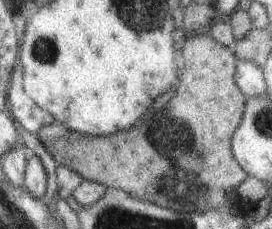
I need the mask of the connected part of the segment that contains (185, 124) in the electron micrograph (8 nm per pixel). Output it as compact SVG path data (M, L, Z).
M205 30L184 37L180 51L182 70L176 96L164 106L164 114L146 114L144 122L140 120L132 128L105 137L83 135L58 122L42 126L36 136L58 164L77 172L85 181L96 181L107 188L123 190L134 198L141 198L175 211L210 210L226 201L232 202L235 188L249 176L236 162L231 149L232 135L242 120L247 103L247 98L234 78L237 58L227 46L213 39Z

